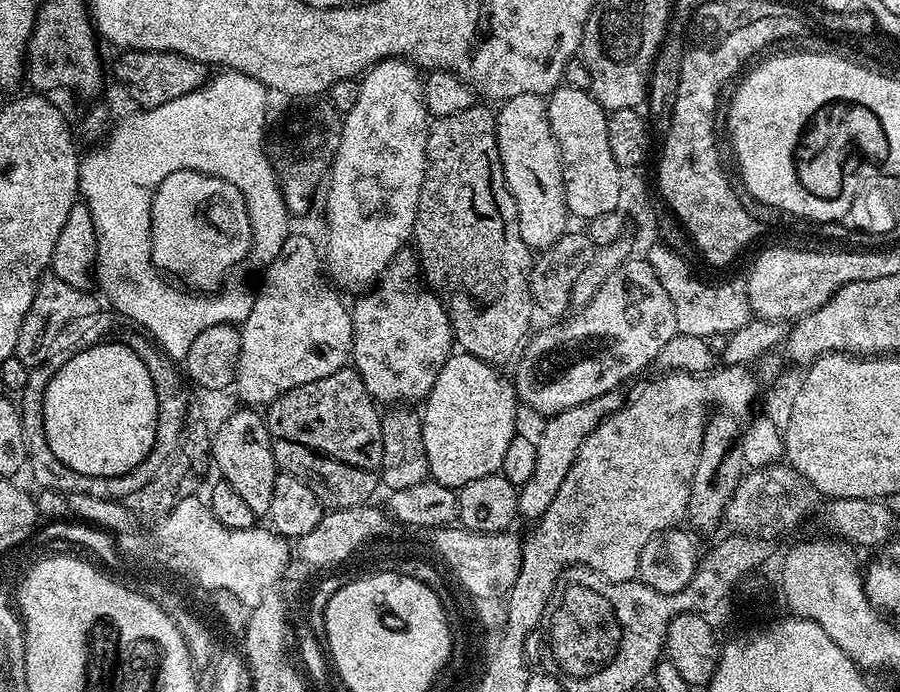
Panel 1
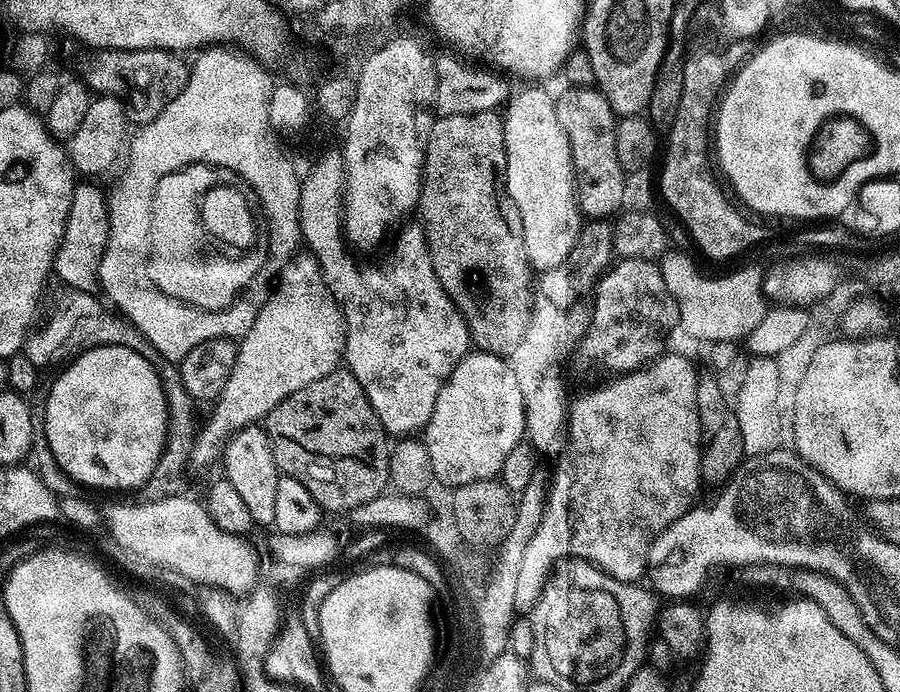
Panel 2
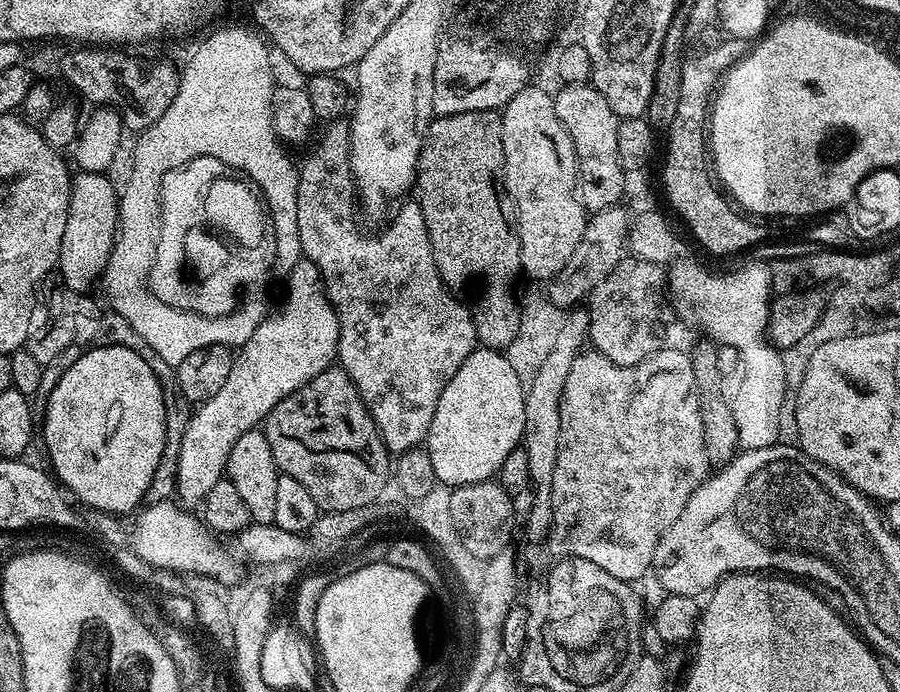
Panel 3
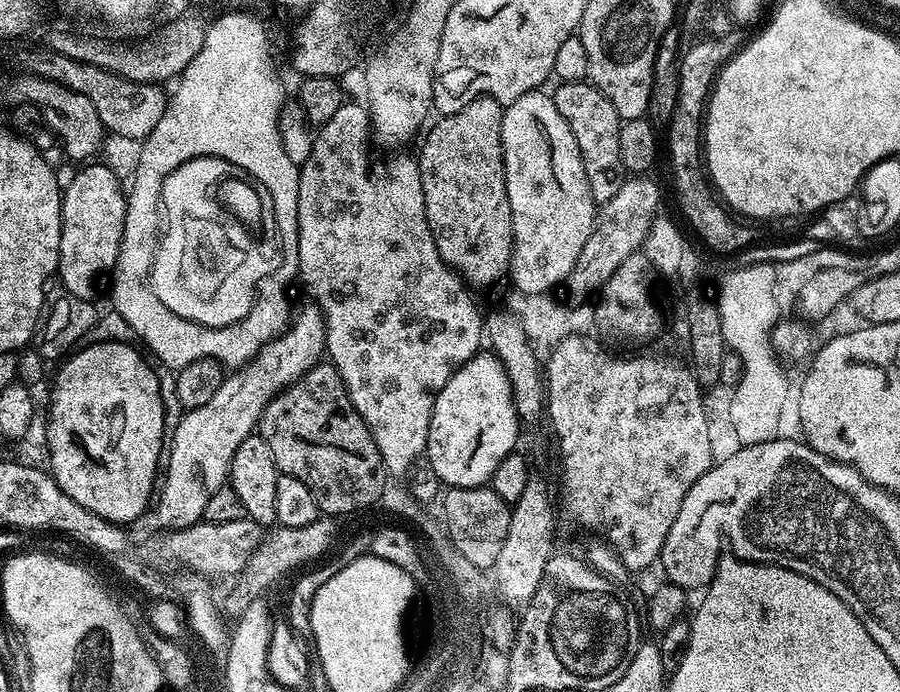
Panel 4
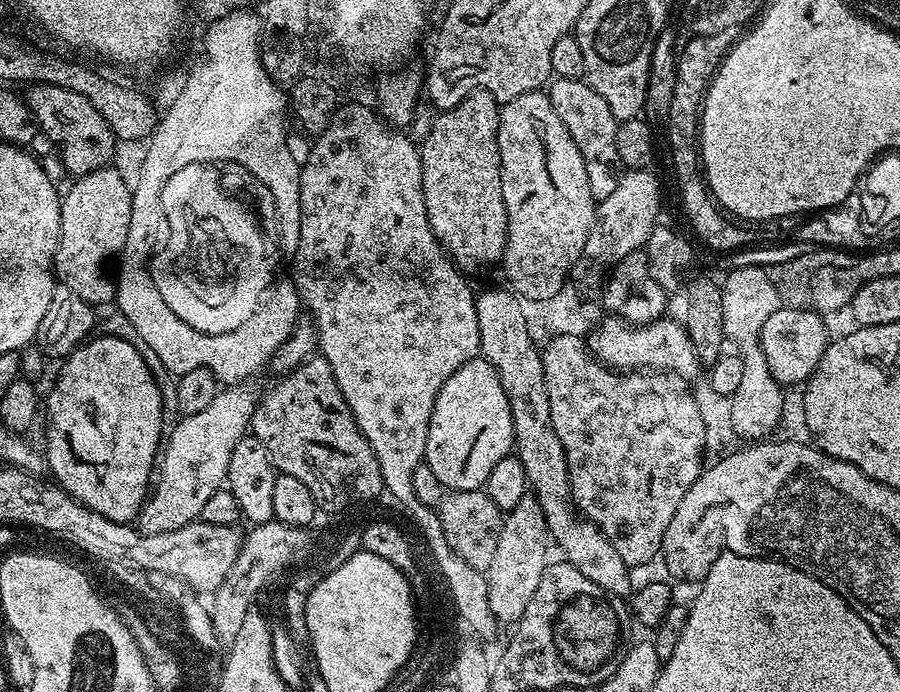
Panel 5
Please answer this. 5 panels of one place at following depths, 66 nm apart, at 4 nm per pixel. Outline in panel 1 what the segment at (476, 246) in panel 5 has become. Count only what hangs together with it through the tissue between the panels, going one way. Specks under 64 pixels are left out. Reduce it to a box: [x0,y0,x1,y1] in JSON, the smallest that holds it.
[412,106,534,366]

